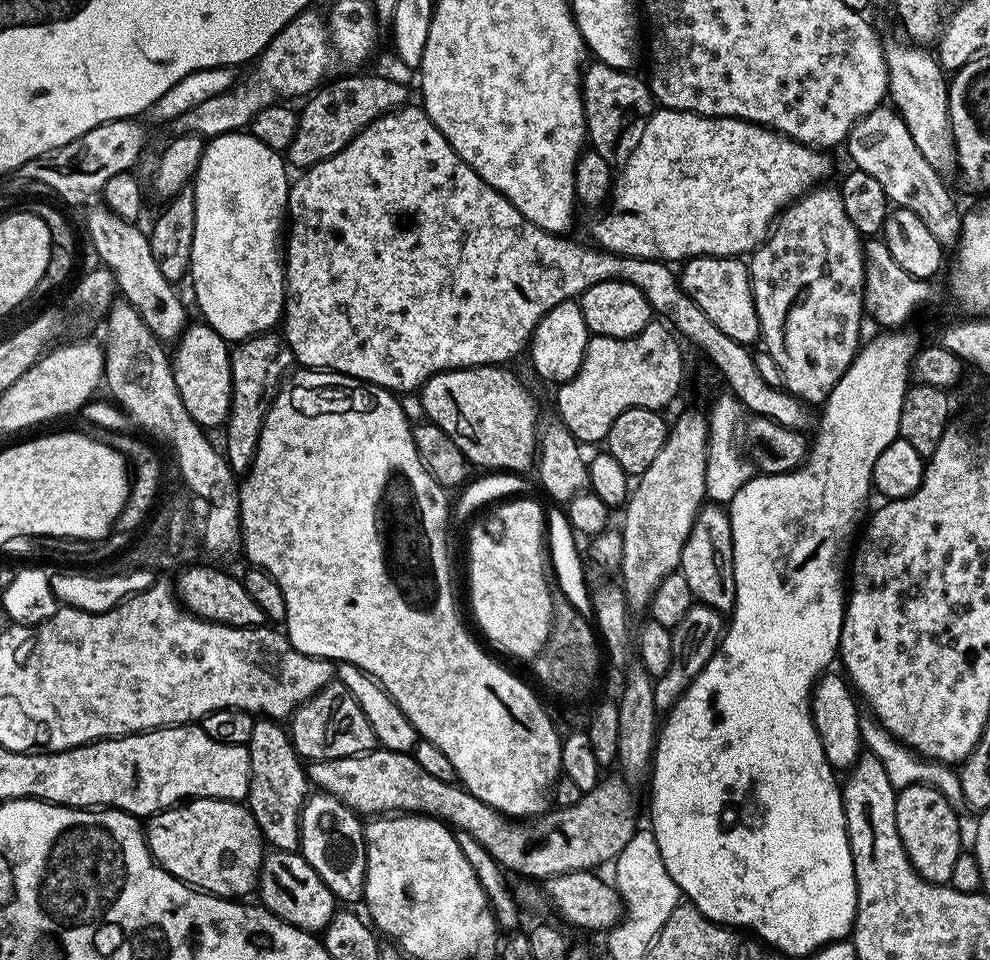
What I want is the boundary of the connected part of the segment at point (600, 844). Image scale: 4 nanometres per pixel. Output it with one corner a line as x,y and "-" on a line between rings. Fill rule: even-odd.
373,750
365,752
362,756
313,760
307,765
306,771
309,781
319,791
329,792
361,817
379,818
389,814
419,814
443,820
456,832
470,834
475,842
485,847
501,868
509,873
517,872
522,876
520,878
527,878
532,882
543,882
549,880
551,876
561,876
567,872
596,870
599,869
599,864
611,865
622,850
622,846
626,846
626,842
630,842
630,838
638,830
636,800
628,789
631,788
629,781
623,778
601,779
596,788
583,793
574,806
553,807
544,815
529,819
527,822
513,822
509,817
486,806
486,802
474,798
474,794
467,792
459,783
447,784
426,774
426,770
418,766
415,755
407,752

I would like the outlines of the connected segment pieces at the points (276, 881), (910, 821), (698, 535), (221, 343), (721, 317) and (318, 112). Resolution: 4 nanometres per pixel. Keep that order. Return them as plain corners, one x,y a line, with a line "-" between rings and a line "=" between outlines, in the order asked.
272,850
265,855
264,865
260,868
258,900
266,911
282,918
282,922
313,934
323,933
338,911
338,901
330,886
318,878
318,870
314,870
299,851
=
906,786
899,789
896,794
896,821
898,834
902,838
902,846
914,870
931,884
948,884
954,862
959,858
962,845
960,845
960,820
956,817
957,809
949,803
948,799
930,786
=
709,503
701,507
694,526
682,546
680,573
686,578
693,597
701,604
708,604
721,614
731,613
736,604
734,582
734,538
727,511
721,505
=
189,323
175,341
176,353
171,353
174,386
178,386
178,394
182,398
182,406
186,406
186,414
194,418
194,422
205,430
213,430
227,425
232,414
232,375
230,374
230,358
232,348
229,341
223,340
209,324
=
693,256
678,268
680,288
702,309
702,314
734,342
752,346
760,340
758,310
754,306
752,279
748,277
748,265
735,256
=
360,74
341,75
317,88
303,101
304,109
301,107
298,112
298,131
286,153
287,163
293,169
303,170
338,154
363,128
370,126
370,122
409,103
407,83
392,80
388,74
356,75

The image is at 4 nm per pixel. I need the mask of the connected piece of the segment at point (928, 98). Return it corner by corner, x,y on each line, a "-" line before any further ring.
887,43
884,47
884,60
888,66
889,99
906,122
910,138
921,151
922,158
934,167
939,176
953,177
957,171
957,160
949,120
949,83
945,71
929,49
905,45

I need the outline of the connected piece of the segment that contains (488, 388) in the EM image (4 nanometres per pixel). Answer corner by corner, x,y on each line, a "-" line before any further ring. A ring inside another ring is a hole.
481,366
439,372
419,389
418,404
431,423
442,426
454,438
469,464
480,470
524,474
535,465
538,455
536,400
508,370
504,366

